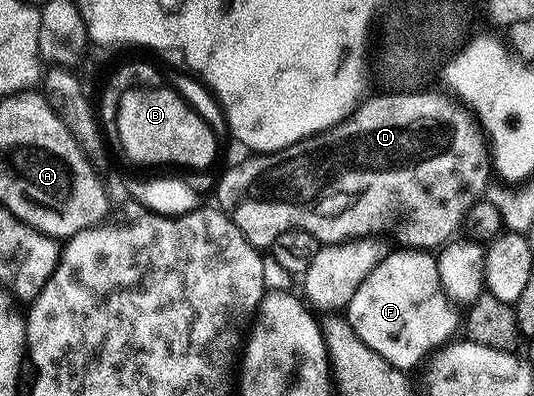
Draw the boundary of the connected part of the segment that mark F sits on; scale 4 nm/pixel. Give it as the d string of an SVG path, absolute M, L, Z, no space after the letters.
M400 247L398 251L388 251L382 262L361 282L361 286L357 286L357 294L353 294L347 303L345 318L349 326L353 326L357 338L361 338L369 350L381 354L381 358L385 358L393 367L408 370L415 362L422 363L428 354L442 348L456 335L455 327L458 324L460 327L461 316L455 313L458 311L439 287L435 256L430 251L418 248Z

